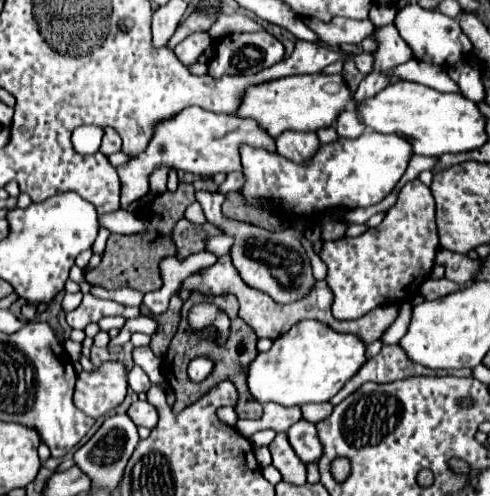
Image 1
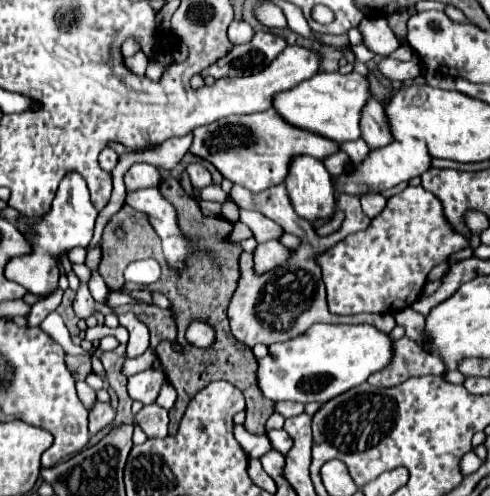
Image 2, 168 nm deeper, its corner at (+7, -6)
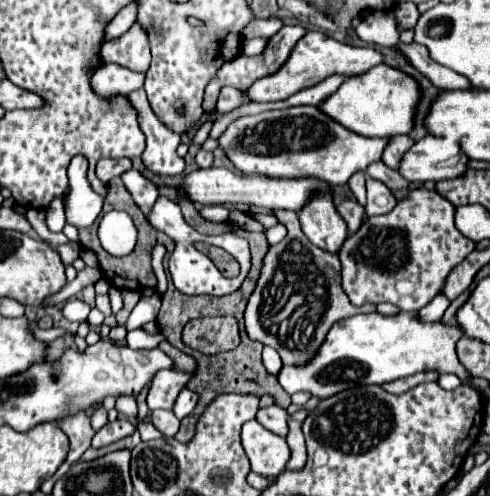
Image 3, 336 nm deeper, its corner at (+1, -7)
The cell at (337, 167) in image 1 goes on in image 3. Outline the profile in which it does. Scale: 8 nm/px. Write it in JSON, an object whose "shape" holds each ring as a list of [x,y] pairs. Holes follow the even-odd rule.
{"shape":[[[426,135],[416,141],[404,155],[398,173],[408,181],[442,181],[456,179],[468,169],[468,155],[464,155],[460,143]]]}

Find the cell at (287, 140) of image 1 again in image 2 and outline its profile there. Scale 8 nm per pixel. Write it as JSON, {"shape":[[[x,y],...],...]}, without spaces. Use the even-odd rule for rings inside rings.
{"shape":[[[300,154],[300,158],[292,158],[292,166],[288,168],[286,188],[298,216],[314,222],[316,218],[330,218],[334,214],[334,200],[336,200],[334,188],[328,170],[318,158],[308,158],[306,154]]]}

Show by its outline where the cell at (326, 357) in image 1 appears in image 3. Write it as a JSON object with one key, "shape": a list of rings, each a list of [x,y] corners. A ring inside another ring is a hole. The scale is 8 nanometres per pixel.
{"shape":[[[396,313],[396,315],[354,315],[334,323],[326,341],[318,349],[316,357],[302,367],[282,367],[278,381],[288,395],[298,391],[310,391],[320,399],[340,393],[348,387],[358,385],[382,385],[402,377],[410,377],[418,371],[438,371],[454,373],[468,387],[472,385],[472,375],[462,367],[456,355],[456,343],[462,337],[458,325],[446,325],[442,321],[422,321],[418,313]]]}

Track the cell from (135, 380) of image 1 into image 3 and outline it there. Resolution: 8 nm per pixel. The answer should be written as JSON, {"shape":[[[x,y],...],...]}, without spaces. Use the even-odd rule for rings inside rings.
{"shape":[[[160,371],[148,391],[148,407],[154,409],[172,409],[180,391],[188,385],[192,373],[184,371]]]}

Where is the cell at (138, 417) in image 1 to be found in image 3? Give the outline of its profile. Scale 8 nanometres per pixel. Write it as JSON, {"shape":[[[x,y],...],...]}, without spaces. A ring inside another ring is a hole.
{"shape":[[[152,411],[152,425],[162,431],[166,437],[174,437],[178,433],[178,427],[180,427],[180,421],[176,419],[176,415],[172,411]]]}

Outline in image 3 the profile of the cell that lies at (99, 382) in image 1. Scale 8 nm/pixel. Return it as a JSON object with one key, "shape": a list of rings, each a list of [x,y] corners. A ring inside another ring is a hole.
{"shape":[[[118,419],[114,423],[108,423],[104,429],[100,429],[94,439],[92,439],[92,447],[94,449],[100,449],[100,447],[106,447],[106,445],[112,445],[124,437],[130,437],[132,433],[136,431],[136,425],[130,423],[128,419]]]}

